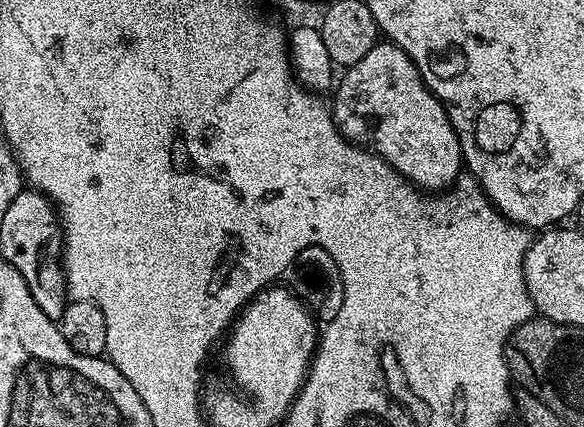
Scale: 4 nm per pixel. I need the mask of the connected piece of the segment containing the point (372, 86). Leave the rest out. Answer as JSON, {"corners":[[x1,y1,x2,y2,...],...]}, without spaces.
{"corners":[[377,42,343,75,334,88,336,101,330,104,336,129,353,144,382,157,425,193,440,194,453,187,462,175,458,134,444,104,426,86,406,50,391,42]]}

